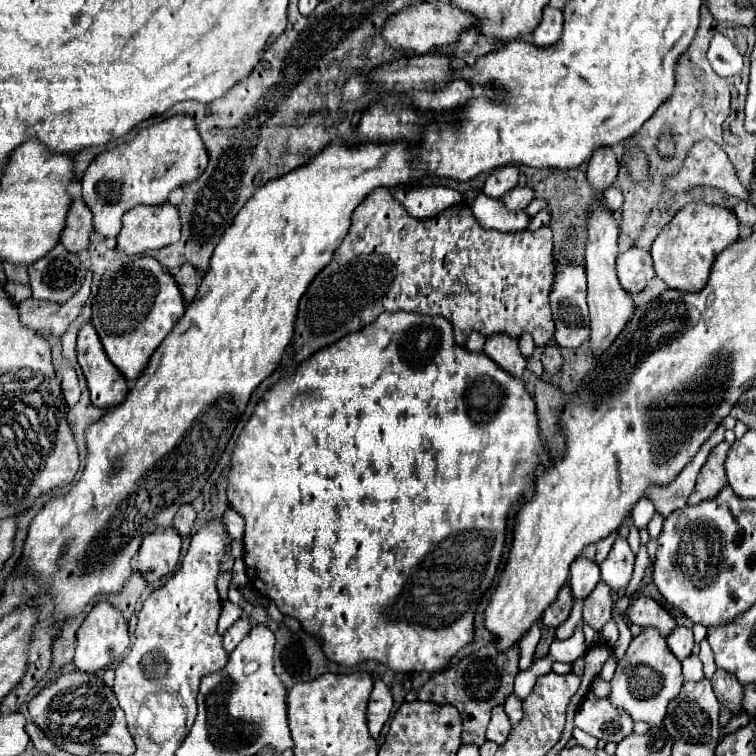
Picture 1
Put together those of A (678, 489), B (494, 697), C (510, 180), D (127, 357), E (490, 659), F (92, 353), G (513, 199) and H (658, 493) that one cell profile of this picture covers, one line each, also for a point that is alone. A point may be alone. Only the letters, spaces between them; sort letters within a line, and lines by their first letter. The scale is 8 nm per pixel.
A H
B E
C
D
F
G

